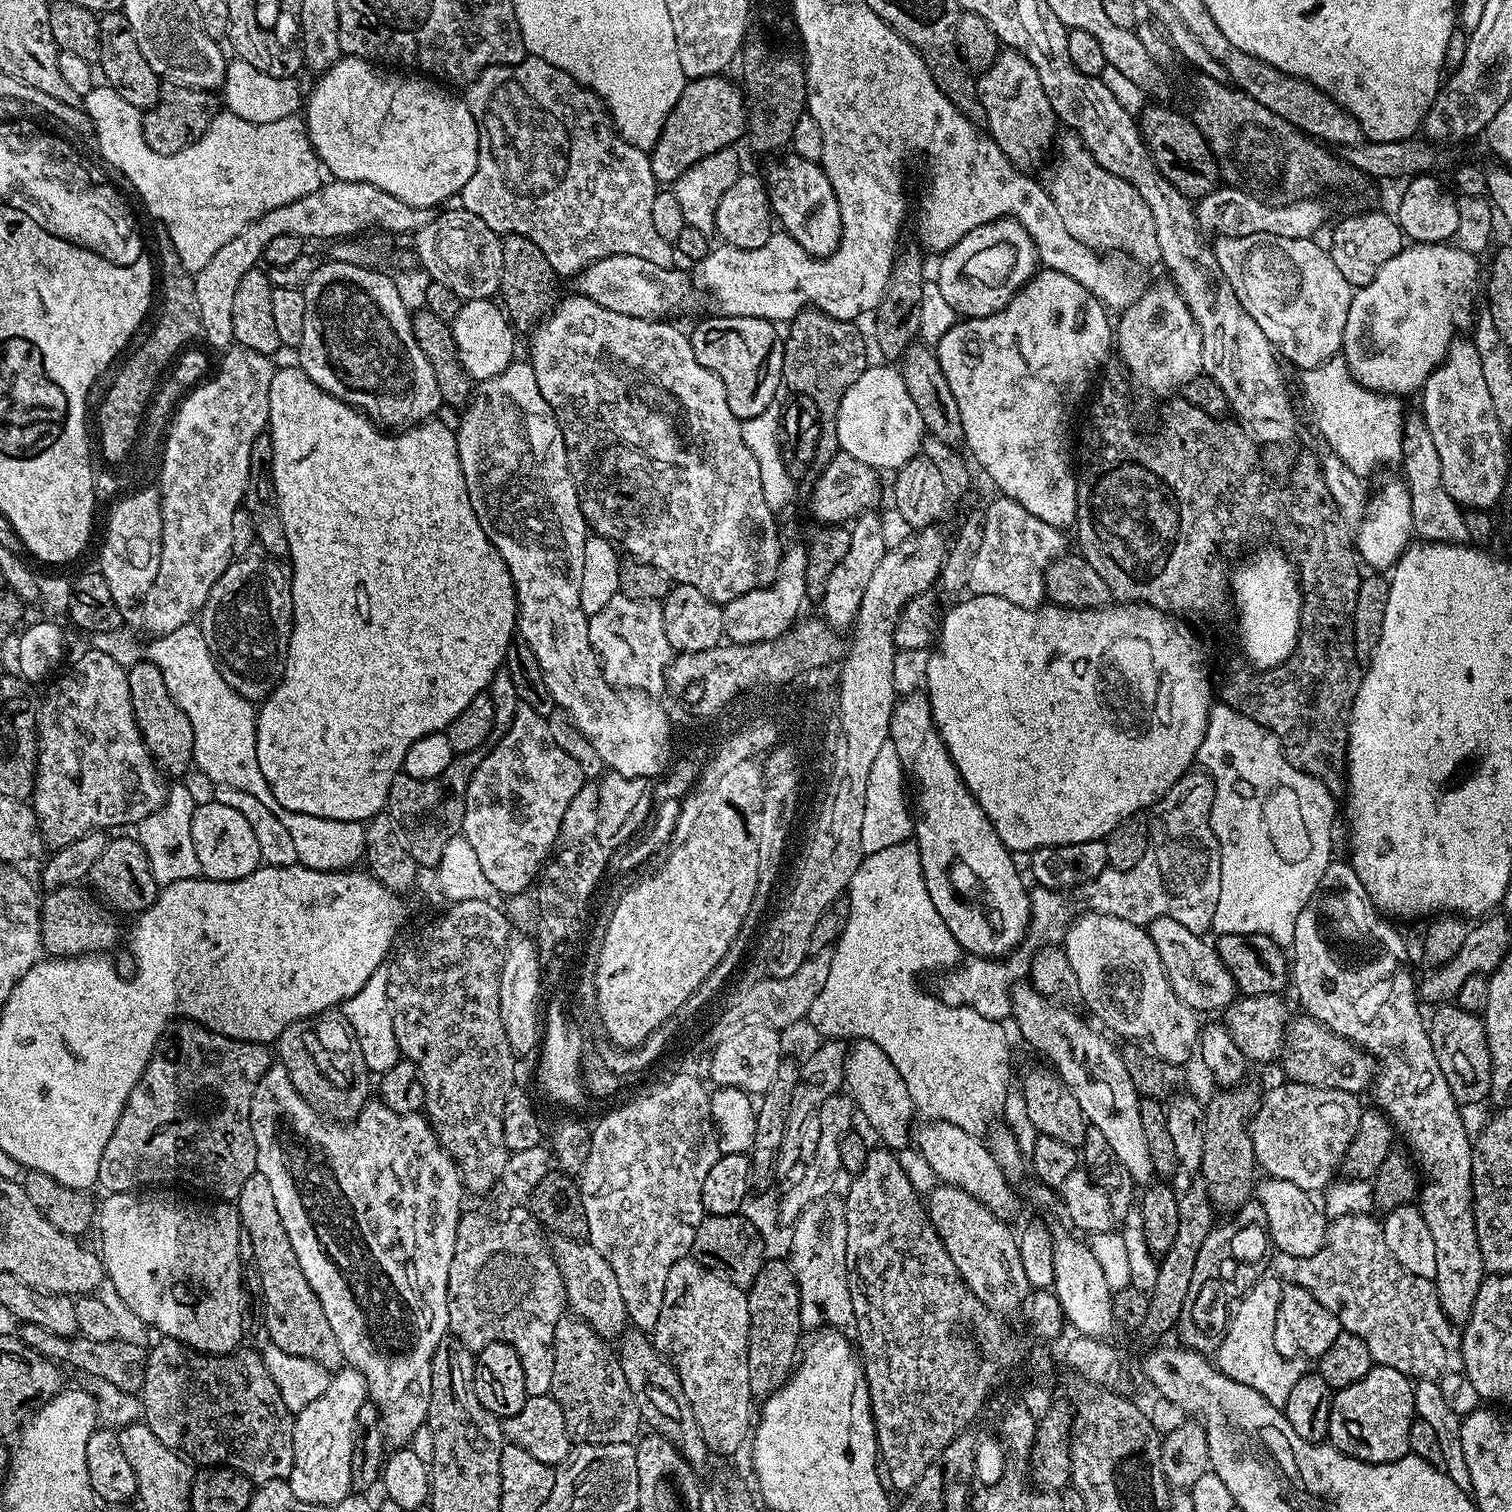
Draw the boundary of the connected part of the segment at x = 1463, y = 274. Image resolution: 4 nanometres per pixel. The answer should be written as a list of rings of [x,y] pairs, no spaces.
[[[1412,242],[1405,246],[1401,252],[1394,254],[1394,258],[1390,258],[1390,262],[1386,262],[1386,266],[1382,266],[1382,270],[1378,270],[1378,274],[1374,274],[1374,282],[1370,282],[1366,286],[1353,291],[1350,314],[1346,314],[1342,358],[1350,370],[1350,374],[1359,384],[1366,386],[1371,392],[1379,392],[1385,396],[1395,396],[1397,398],[1405,398],[1404,396],[1410,395],[1411,392],[1419,393],[1423,389],[1426,378],[1430,378],[1432,371],[1448,356],[1452,341],[1457,339],[1458,336],[1456,328],[1471,329],[1473,327],[1472,303],[1475,302],[1476,295],[1479,292],[1481,295],[1482,292],[1482,264],[1480,268],[1480,264],[1476,260],[1479,259],[1473,253],[1462,250],[1452,242],[1442,244],[1418,244]]]

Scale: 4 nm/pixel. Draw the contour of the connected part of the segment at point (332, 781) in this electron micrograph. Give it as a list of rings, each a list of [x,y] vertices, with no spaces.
[[[299,366],[277,367],[270,382],[267,431],[274,446],[274,503],[282,518],[282,530],[286,530],[287,559],[292,560],[292,633],[284,674],[256,713],[256,749],[258,766],[266,782],[270,782],[274,798],[278,798],[286,810],[310,814],[314,818],[361,822],[367,822],[385,811],[390,786],[394,778],[401,775],[406,750],[422,738],[447,730],[450,722],[454,722],[454,718],[470,706],[473,698],[489,691],[494,674],[505,663],[508,647],[518,628],[516,604],[496,604],[496,572],[488,572],[488,547],[492,543],[490,538],[486,538],[486,530],[472,532],[474,506],[470,506],[470,494],[466,490],[466,478],[458,458],[456,433],[438,421],[433,418],[389,434],[377,427],[360,409],[319,388]]]

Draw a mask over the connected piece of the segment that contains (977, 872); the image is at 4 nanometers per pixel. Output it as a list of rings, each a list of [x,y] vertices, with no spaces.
[[[913,690],[908,693],[906,698],[902,698],[895,703],[893,712],[894,718],[890,723],[890,735],[893,737],[896,736],[895,749],[898,750],[898,756],[901,758],[901,766],[909,777],[912,775],[913,782],[920,787],[916,792],[916,806],[914,804],[914,843],[920,855],[920,861],[922,862],[922,874],[926,882],[926,890],[930,894],[930,902],[934,902],[934,907],[937,908],[938,914],[942,914],[942,922],[946,922],[950,934],[954,934],[954,938],[958,941],[961,949],[963,949],[965,953],[971,954],[976,958],[1007,957],[1009,954],[1015,953],[1012,951],[1014,951],[1023,940],[1026,940],[1028,936],[1028,925],[1032,914],[1032,907],[1028,901],[1030,895],[1029,885],[1024,885],[1024,881],[1026,881],[1025,877],[1020,875],[1018,870],[1014,868],[1013,862],[1011,862],[1012,853],[1008,851],[1008,847],[1002,842],[1002,838],[998,838],[994,826],[988,821],[988,815],[980,809],[980,804],[972,796],[972,791],[964,785],[964,779],[958,774],[958,770],[954,766],[950,754],[942,742],[940,731],[936,729],[936,723],[932,717],[932,707],[930,706],[927,695],[925,695],[923,691],[919,692],[919,690]]]

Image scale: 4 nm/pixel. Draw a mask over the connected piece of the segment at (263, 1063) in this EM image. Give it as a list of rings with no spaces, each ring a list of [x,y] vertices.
[[[181,1019],[157,1044],[142,1078],[134,1086],[132,1099],[126,1102],[118,1118],[118,1126],[114,1126],[114,1134],[110,1134],[110,1142],[106,1142],[106,1150],[102,1150],[102,1162],[98,1162],[99,1187],[111,1194],[145,1186],[172,1186],[175,1180],[181,1180],[213,1192],[216,1195],[213,1197],[235,1201],[246,1178],[257,1171],[256,1147],[248,1119],[254,1090],[274,1064],[273,1053],[268,1051],[263,1044],[235,1040],[211,1032],[193,1020]]]

